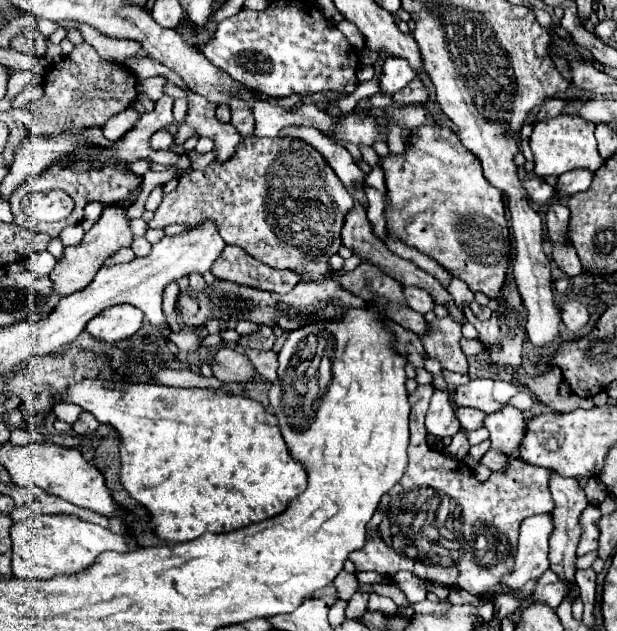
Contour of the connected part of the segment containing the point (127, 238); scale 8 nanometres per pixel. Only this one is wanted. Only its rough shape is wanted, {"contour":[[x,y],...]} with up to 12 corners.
{"contour":[[104,208],[50,274],[60,298],[86,288],[108,256],[132,244],[124,210]]}

